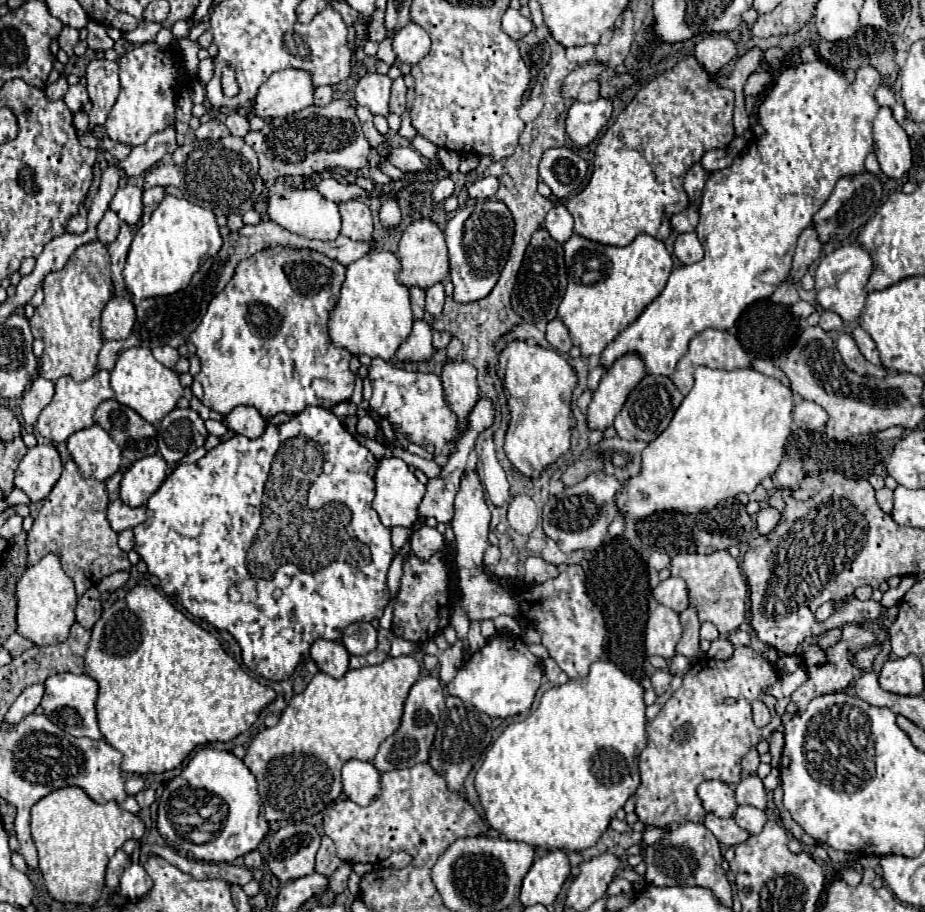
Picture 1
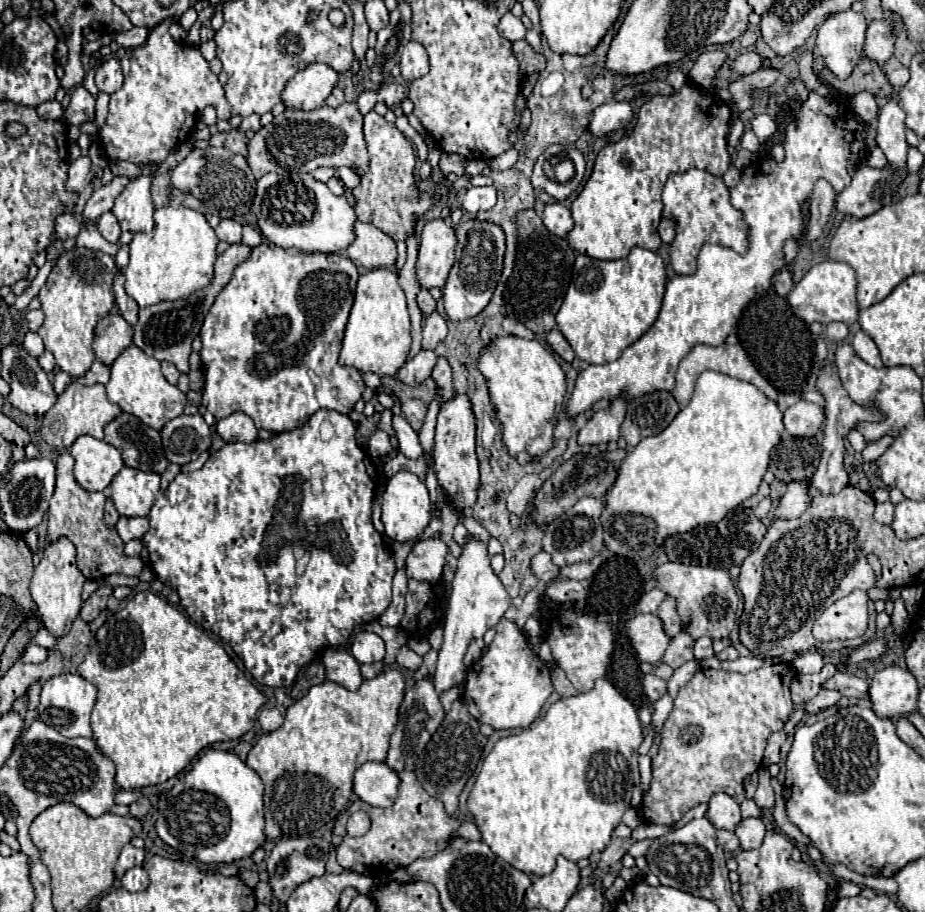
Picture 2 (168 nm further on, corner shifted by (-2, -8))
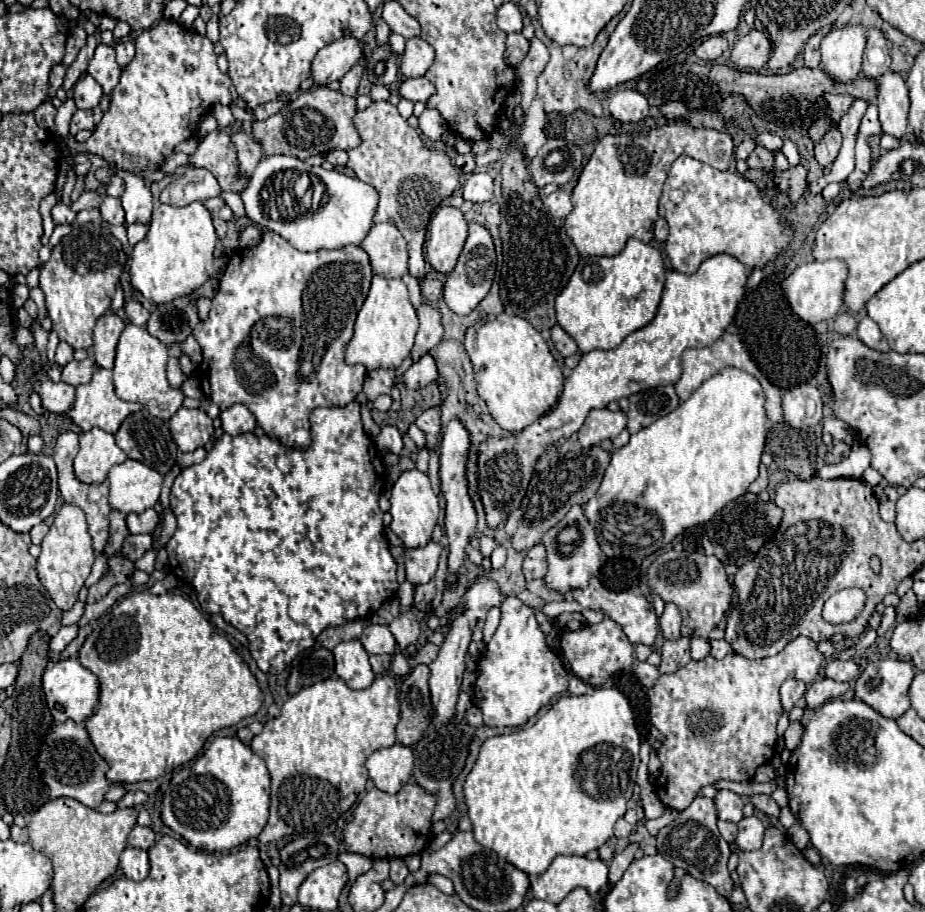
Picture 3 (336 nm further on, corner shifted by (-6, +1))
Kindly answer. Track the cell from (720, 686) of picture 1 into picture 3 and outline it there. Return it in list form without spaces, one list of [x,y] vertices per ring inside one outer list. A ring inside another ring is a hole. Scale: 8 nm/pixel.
[[[797,637],[797,639],[793,639],[781,653],[777,653],[775,657],[765,657],[765,659],[755,659],[755,661],[753,661],[753,659],[747,659],[747,657],[743,657],[743,655],[729,653],[729,655],[725,655],[723,659],[705,657],[705,659],[701,659],[701,661],[689,661],[689,663],[687,663],[685,667],[681,667],[677,673],[661,675],[661,677],[655,681],[655,685],[647,690],[647,697],[651,723],[667,737],[667,743],[661,745],[661,749],[657,751],[657,757],[661,759],[663,769],[661,769],[661,775],[659,775],[659,779],[657,779],[657,783],[655,783],[657,793],[659,793],[659,799],[665,803],[665,807],[675,809],[675,811],[683,811],[683,809],[695,799],[695,795],[699,793],[701,787],[713,785],[713,783],[719,781],[719,779],[727,779],[727,781],[749,781],[749,779],[753,779],[757,767],[769,763],[771,757],[773,757],[773,751],[775,751],[775,743],[777,743],[777,733],[775,733],[775,729],[777,729],[777,721],[779,721],[779,717],[781,717],[781,713],[783,713],[783,707],[781,707],[781,701],[779,701],[779,687],[781,687],[781,683],[787,681],[787,679],[793,679],[793,677],[795,677],[795,679],[805,679],[805,681],[815,681],[815,677],[819,675],[819,671],[821,671],[823,665],[825,665],[825,655],[819,653],[817,643],[815,643],[813,639],[809,639],[809,637]]]

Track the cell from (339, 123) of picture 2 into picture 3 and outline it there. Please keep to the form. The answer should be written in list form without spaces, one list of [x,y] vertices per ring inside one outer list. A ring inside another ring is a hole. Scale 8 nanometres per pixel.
[[[311,87],[291,99],[279,113],[265,121],[253,121],[253,137],[261,141],[265,155],[293,155],[307,159],[311,155],[327,155],[333,149],[349,151],[361,143],[359,133],[353,127],[355,97],[347,97],[341,91],[327,87]]]

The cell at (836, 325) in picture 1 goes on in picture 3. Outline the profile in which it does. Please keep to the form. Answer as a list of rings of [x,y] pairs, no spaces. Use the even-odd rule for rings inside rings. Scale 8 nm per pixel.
[[[841,313],[841,315],[835,317],[833,329],[835,329],[839,335],[855,335],[855,331],[857,331],[857,321],[855,321],[855,317],[849,315],[849,313]]]

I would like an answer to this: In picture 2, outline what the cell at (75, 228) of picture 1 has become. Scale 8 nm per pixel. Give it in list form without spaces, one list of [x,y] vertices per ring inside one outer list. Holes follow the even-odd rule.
[[[63,214],[55,220],[55,230],[57,230],[59,238],[65,242],[65,240],[77,238],[77,234],[81,230],[81,224],[77,222],[77,218],[73,214]]]

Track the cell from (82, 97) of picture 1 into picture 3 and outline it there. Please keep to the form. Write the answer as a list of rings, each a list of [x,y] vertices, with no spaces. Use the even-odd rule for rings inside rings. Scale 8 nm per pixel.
[[[83,75],[73,87],[73,99],[79,109],[95,109],[101,97],[103,97],[103,87],[91,75]]]

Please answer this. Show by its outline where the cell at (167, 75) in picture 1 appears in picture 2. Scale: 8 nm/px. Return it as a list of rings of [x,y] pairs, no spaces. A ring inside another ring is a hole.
[[[169,20],[161,22],[149,34],[145,44],[127,50],[125,56],[121,58],[121,68],[123,68],[123,74],[125,74],[125,82],[123,82],[121,90],[111,94],[107,124],[101,130],[101,146],[103,146],[103,152],[109,158],[127,160],[127,162],[133,162],[133,164],[151,162],[151,160],[161,162],[169,156],[169,152],[177,144],[183,144],[191,136],[193,126],[195,126],[195,118],[205,106],[215,106],[215,110],[219,112],[219,118],[223,118],[223,120],[227,120],[231,116],[229,104],[223,96],[223,86],[217,80],[217,76],[209,70],[209,64],[201,56],[199,48],[175,42],[167,32],[169,26],[171,26]]]

